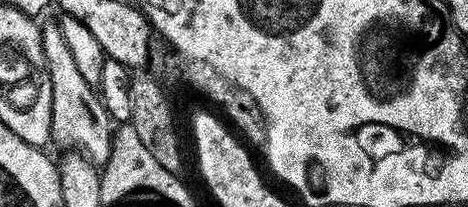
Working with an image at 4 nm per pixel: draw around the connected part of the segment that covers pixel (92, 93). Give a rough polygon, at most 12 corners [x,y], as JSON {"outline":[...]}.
{"outline":[[60,21],[41,26],[52,141],[103,164],[115,123]]}

